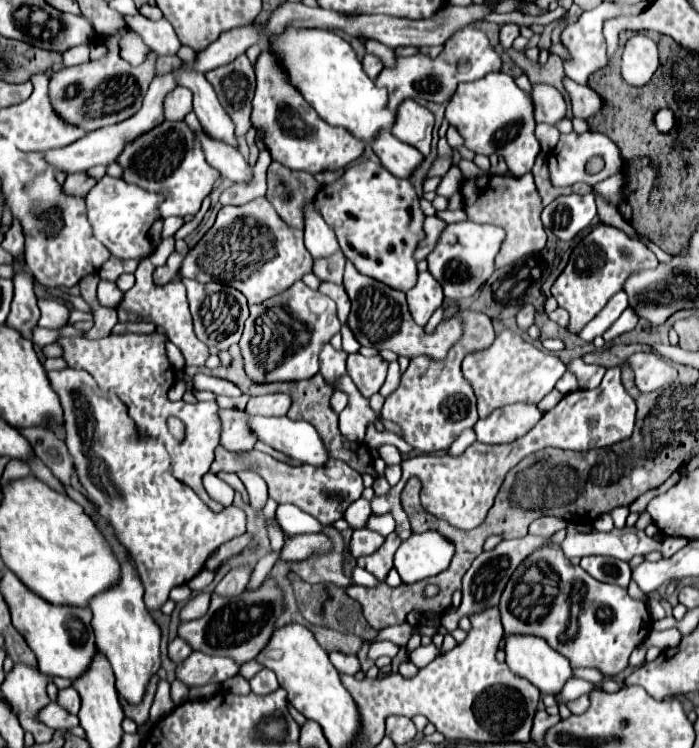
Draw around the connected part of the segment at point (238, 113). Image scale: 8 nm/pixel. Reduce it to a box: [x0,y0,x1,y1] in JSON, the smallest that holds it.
[205,55,255,137]

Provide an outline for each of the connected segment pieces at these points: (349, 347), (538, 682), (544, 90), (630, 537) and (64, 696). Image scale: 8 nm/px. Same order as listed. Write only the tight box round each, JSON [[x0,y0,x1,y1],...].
[[341,327,361,353],[505,635,573,695],[533,83,567,125],[561,525,683,561],[57,687,81,715]]

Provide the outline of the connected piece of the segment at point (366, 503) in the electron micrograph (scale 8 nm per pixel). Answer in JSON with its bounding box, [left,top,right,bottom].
[345,499,371,529]

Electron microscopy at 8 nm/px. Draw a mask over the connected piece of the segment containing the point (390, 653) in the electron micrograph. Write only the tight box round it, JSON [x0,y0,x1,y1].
[369,641,399,659]

